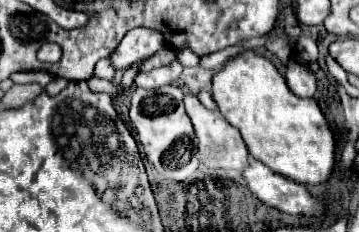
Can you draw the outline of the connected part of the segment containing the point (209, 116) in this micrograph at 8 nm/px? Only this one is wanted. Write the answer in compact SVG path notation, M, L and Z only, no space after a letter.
M186 95L184 97L184 105L186 105L186 113L192 119L192 125L196 129L196 137L198 137L198 159L210 167L210 169L236 169L242 171L246 167L246 161L250 161L250 153L248 147L244 145L240 131L236 127L232 127L222 115L218 115L216 111L206 109L196 95Z

